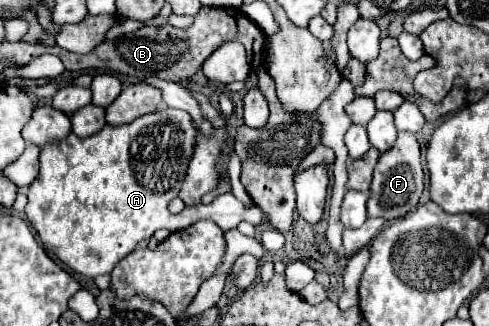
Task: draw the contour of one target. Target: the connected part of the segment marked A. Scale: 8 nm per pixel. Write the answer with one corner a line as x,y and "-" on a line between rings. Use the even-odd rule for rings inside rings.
166,108
160,112
144,114
124,126
106,124
98,134
88,138
78,138
74,132
70,132
64,140
52,140
52,144
46,144
40,152
40,174
28,188
28,206
24,210
44,248
78,274
96,278
98,274
112,272
112,268
126,254
130,254
140,240
152,238
158,228
176,232
201,219
214,220
222,232
238,228
242,220
250,222
252,226
264,226
264,212
252,202
244,204
234,194
218,196
207,205
185,207
181,214
168,212
166,206
174,196
178,196
178,188
188,170
188,160
192,160
196,136
198,132
194,130
194,122
188,112

